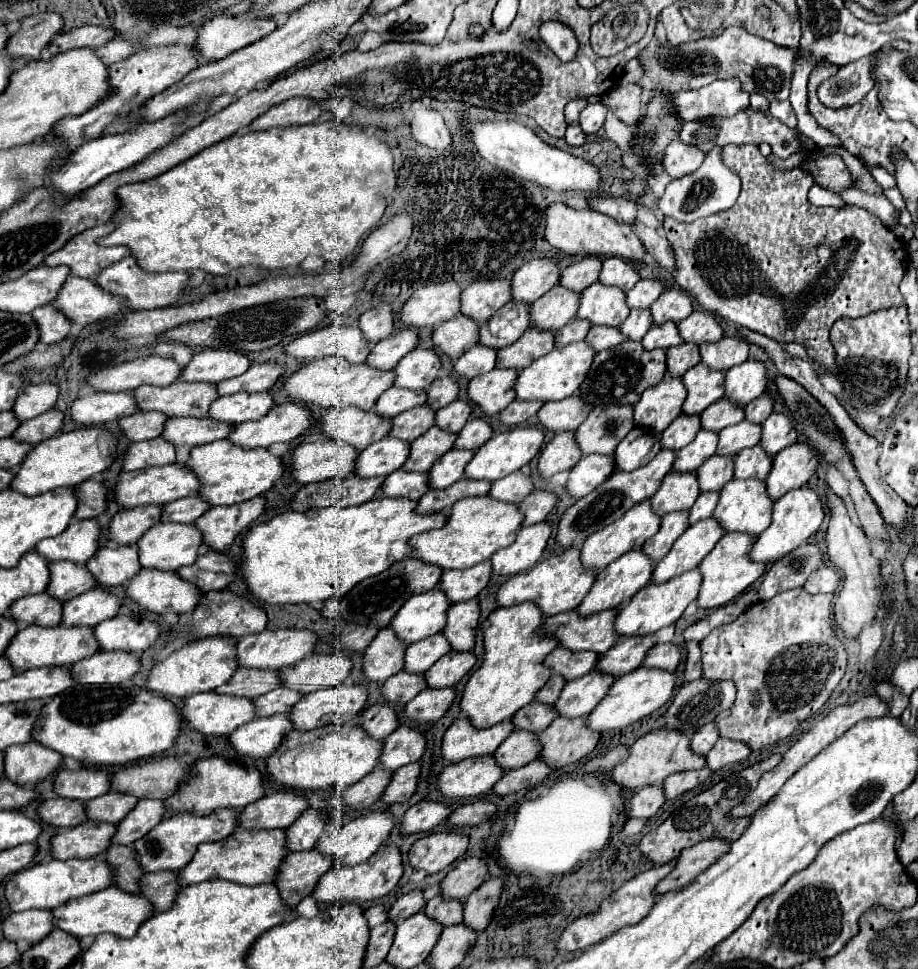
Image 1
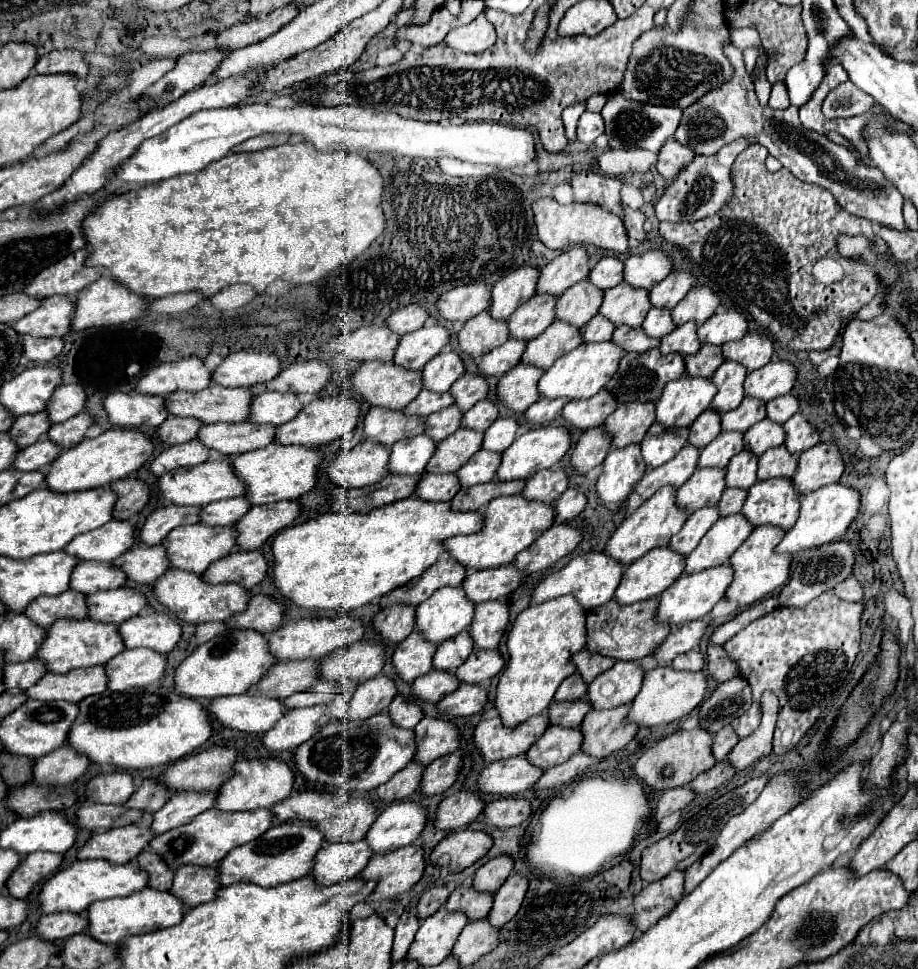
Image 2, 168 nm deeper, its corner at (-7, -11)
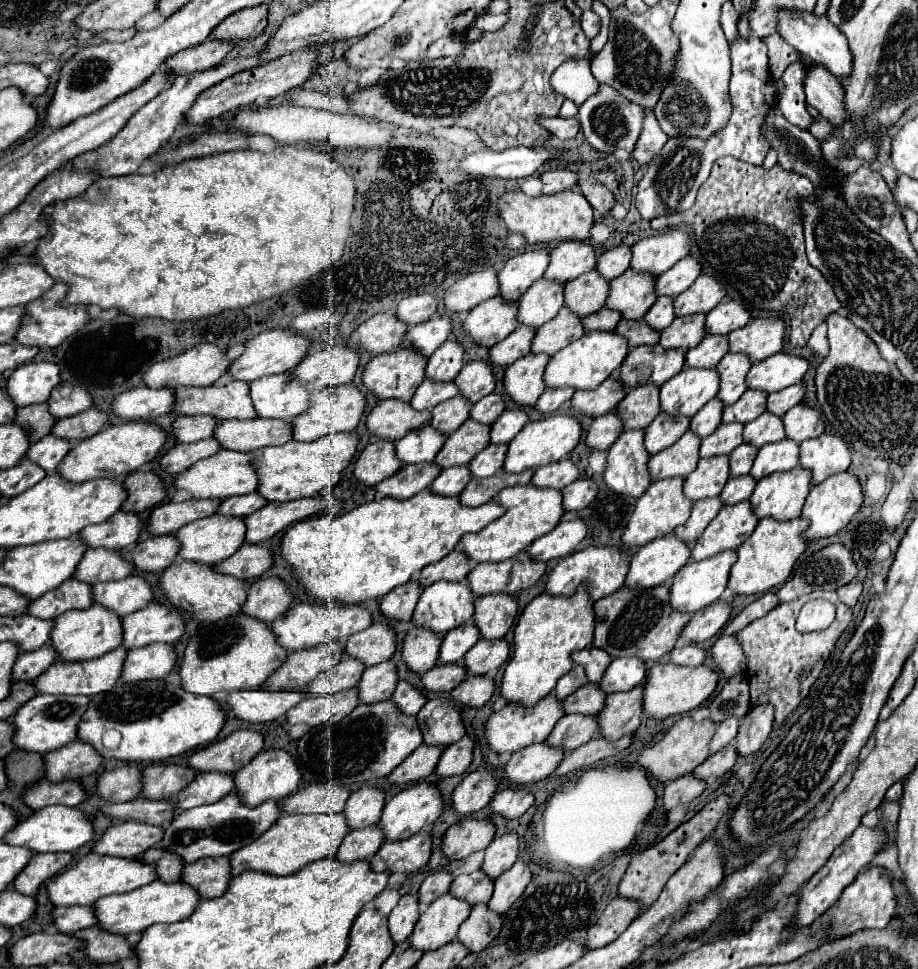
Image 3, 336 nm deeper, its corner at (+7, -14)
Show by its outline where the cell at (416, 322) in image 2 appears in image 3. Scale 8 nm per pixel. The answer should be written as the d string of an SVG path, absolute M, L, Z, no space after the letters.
M410 295L402 299L396 307L396 317L408 327L428 321L436 313L438 301L432 295Z

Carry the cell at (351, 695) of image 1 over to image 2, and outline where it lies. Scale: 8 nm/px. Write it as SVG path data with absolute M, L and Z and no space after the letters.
M374 676L360 684L348 702L336 700L328 704L328 712L336 720L366 720L384 712L396 694L398 690L390 676Z

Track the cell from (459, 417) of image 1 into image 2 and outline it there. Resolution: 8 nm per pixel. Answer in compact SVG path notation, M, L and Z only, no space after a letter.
M482 400L478 402L474 408L470 408L464 418L462 418L462 426L474 428L474 430L486 430L490 428L490 424L498 418L498 406L492 404L490 400Z

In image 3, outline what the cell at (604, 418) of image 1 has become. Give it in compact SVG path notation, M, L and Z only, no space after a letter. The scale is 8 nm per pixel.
M642 385L626 393L622 403L616 407L616 415L622 419L624 431L646 429L654 417L660 413L658 387Z

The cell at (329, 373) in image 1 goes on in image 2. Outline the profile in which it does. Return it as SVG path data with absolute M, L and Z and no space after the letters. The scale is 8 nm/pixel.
M364 362L354 374L356 392L372 406L402 410L422 390L422 370L406 370L394 362Z

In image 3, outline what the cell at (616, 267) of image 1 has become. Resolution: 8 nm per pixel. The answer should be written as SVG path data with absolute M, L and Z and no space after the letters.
M678 229L668 231L632 245L630 269L634 269L636 273L652 273L652 277L658 277L688 253L690 235Z

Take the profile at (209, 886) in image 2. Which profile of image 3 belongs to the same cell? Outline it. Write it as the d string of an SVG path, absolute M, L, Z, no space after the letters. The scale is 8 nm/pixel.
M208 857L196 863L188 863L182 869L182 881L190 885L202 899L212 899L224 895L230 871L228 871L228 857Z

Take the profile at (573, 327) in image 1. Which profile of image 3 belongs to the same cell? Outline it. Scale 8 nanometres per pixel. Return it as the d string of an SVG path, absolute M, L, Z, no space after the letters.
M602 307L600 311L584 317L582 325L584 325L586 331L614 331L618 321L620 321L620 313L618 311Z

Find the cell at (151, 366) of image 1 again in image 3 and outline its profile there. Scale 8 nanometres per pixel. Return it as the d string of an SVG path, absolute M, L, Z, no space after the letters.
M210 343L180 353L174 359L158 361L144 373L144 385L150 389L162 387L206 387L216 383L228 369L226 355Z

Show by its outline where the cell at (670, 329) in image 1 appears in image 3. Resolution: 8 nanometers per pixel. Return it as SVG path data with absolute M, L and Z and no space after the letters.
M704 315L676 317L670 327L660 333L660 345L664 349L688 351L704 337Z

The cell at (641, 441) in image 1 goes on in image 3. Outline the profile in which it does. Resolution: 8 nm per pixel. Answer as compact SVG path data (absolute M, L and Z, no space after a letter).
M658 415L646 429L644 429L644 447L648 455L656 455L658 451L674 445L686 431L688 431L688 417L670 417Z

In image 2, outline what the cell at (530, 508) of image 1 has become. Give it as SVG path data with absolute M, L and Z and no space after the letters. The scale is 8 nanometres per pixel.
M568 488L560 500L554 502L554 510L556 510L556 522L568 522L572 518L576 518L586 506L586 494L580 492L578 488Z

